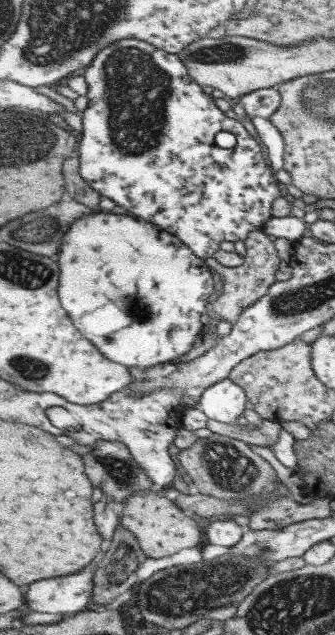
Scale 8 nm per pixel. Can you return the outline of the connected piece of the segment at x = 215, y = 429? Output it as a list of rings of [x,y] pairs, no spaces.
[[[209,419],[206,428],[215,434],[242,439],[249,442],[250,445],[268,448],[274,447],[282,434],[282,424],[265,419],[262,419],[258,427],[220,423]]]

